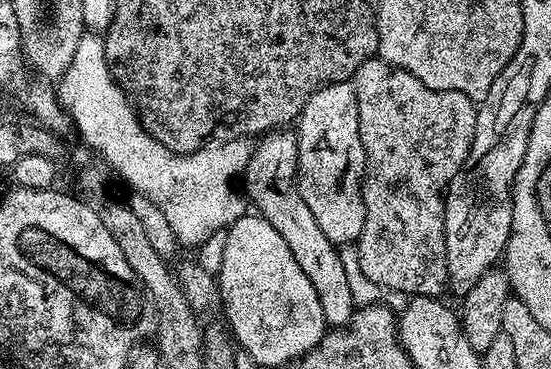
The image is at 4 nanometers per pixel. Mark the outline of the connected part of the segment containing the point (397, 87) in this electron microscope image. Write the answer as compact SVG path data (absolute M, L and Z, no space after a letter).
M377 56L368 59L354 73L353 79L354 91L356 92L356 108L360 116L360 140L364 144L366 153L366 173L362 179L362 199L366 215L364 216L364 228L360 232L356 243L356 249L360 256L360 268L364 268L364 276L372 280L372 284L381 286L383 291L404 292L408 296L417 296L419 298L438 298L441 295L442 285L447 285L448 275L446 272L446 237L444 236L444 204L446 203L446 188L451 180L466 165L466 157L470 154L472 140L476 132L476 116L478 107L476 103L464 92L452 92L451 90L433 90L428 88L412 72L400 70L389 66L382 58Z

